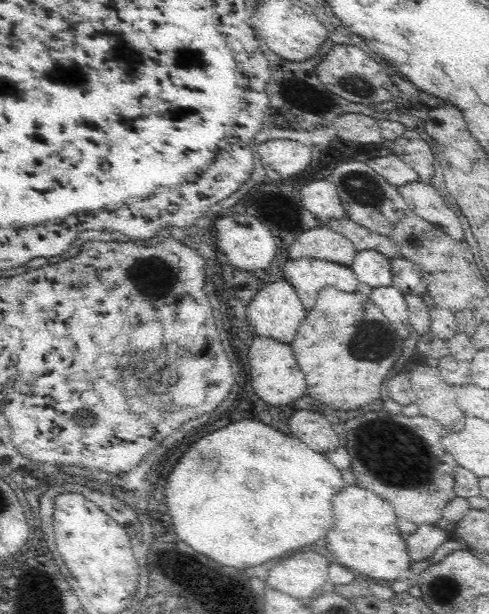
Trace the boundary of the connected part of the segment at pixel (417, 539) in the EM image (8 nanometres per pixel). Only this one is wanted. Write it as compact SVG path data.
M425 522L425 524L419 524L417 530L411 534L404 534L403 537L408 544L409 556L415 562L430 558L437 546L441 546L443 542L448 540L447 535L445 529L435 523Z

